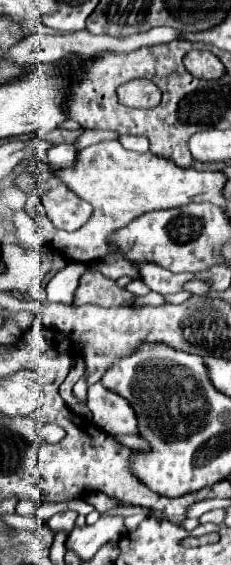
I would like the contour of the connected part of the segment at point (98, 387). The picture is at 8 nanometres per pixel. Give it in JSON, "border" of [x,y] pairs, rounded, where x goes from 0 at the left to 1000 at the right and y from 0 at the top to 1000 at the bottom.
{"border":[[[411,678],[394,685],[394,696],[377,703],[377,720],[403,731],[403,749],[437,763],[472,770],[593,766],[593,742],[558,713],[532,703],[463,692],[437,678]]]}

